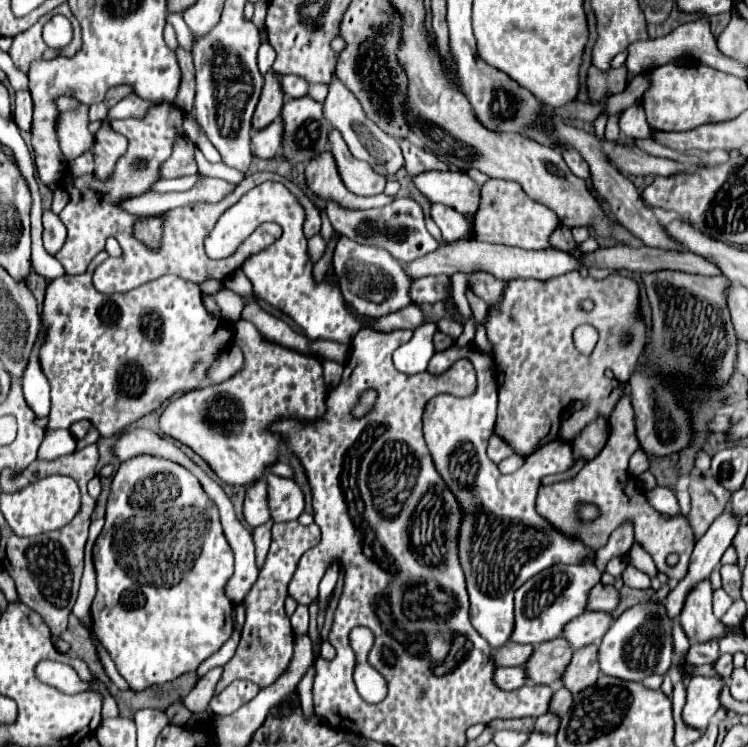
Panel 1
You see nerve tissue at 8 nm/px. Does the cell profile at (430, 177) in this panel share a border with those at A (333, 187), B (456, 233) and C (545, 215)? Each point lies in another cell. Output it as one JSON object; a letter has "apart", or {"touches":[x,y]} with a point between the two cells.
{"A":"apart","B":{"touches":[448,206]},"C":{"touches":[481,199]}}

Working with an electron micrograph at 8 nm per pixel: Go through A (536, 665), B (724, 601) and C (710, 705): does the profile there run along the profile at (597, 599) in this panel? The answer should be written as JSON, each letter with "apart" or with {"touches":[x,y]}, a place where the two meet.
{"A":"apart","B":"apart","C":"apart"}

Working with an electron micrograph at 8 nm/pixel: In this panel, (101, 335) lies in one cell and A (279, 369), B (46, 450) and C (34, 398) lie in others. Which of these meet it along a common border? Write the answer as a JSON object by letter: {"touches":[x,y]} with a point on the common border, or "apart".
{"A":{"touches":[183,393]},"B":{"touches":[56,429]},"C":{"touches":[44,375]}}

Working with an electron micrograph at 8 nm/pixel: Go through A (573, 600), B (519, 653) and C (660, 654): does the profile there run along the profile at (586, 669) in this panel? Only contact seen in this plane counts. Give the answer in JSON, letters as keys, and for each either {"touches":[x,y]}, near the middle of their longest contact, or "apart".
{"A":"apart","B":"apart","C":{"touches":[597,658]}}

